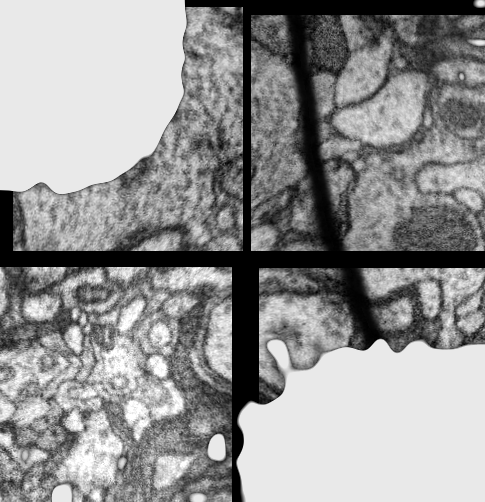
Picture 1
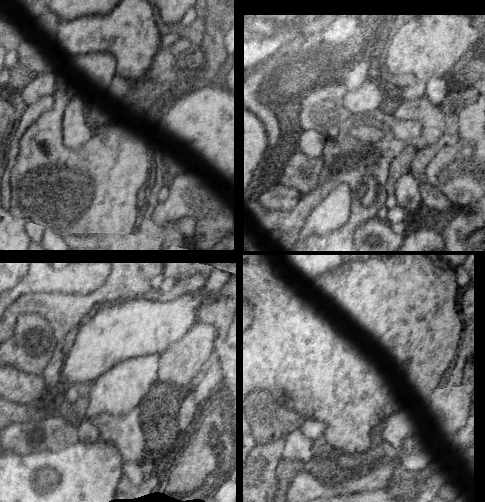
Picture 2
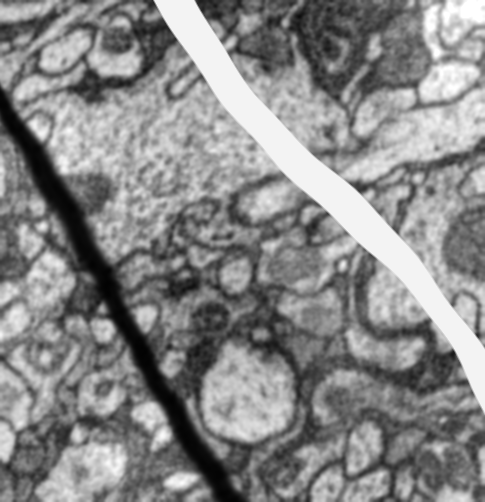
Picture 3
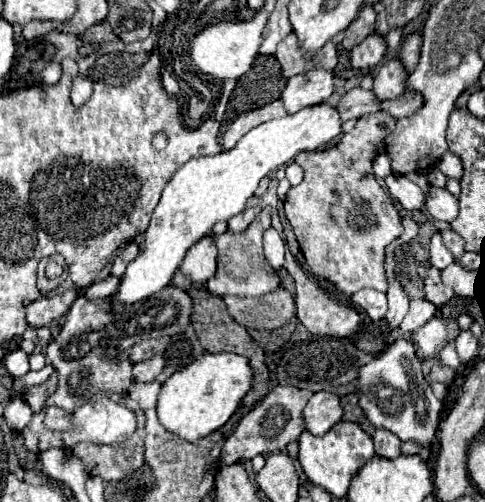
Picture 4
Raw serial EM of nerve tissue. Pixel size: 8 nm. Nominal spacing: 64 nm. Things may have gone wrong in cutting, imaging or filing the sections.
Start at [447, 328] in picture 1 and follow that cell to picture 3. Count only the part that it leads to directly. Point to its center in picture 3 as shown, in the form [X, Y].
[447, 245]

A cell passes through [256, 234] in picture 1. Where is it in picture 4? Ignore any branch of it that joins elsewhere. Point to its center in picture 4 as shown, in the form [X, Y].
[201, 262]

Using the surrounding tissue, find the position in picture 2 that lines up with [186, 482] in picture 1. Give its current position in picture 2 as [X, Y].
[317, 26]

